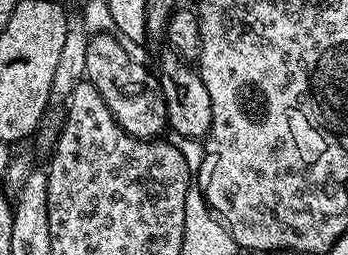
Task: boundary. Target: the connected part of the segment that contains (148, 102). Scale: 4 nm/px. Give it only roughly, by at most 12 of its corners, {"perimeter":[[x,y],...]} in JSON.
{"perimeter":[[112,32],[90,36],[85,76],[133,137],[167,129],[161,82]]}

